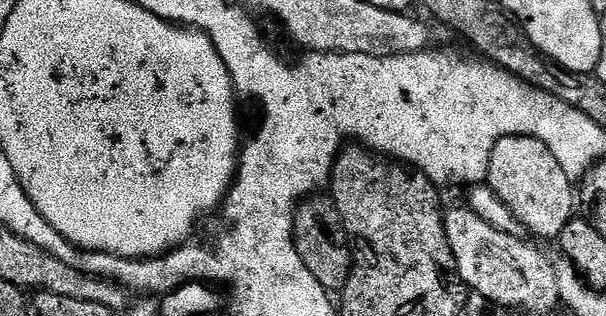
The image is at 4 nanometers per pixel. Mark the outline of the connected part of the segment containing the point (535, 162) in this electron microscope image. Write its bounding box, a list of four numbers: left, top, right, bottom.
[487,137,575,238]

